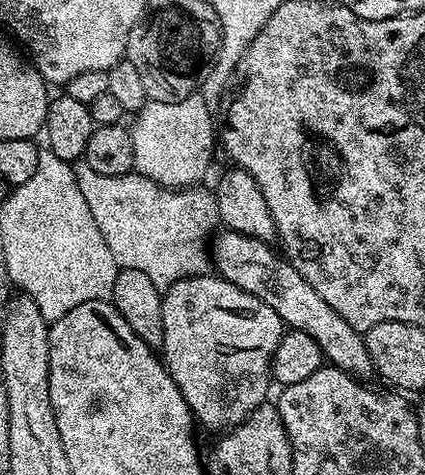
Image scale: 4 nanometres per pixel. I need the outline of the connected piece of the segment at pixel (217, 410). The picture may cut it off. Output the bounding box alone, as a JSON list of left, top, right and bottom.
[159,273,287,431]

